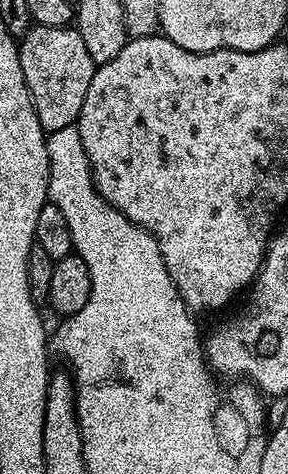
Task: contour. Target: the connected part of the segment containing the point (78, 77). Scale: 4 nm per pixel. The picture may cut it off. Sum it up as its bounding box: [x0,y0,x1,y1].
[18,24,97,133]

